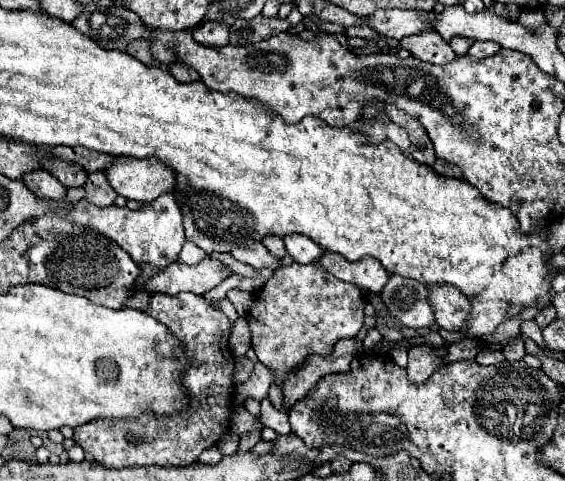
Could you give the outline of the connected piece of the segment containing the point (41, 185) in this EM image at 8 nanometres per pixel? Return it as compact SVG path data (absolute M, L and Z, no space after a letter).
M31 170L23 176L25 186L35 192L39 198L53 198L59 200L65 196L65 188L63 184L59 184L59 180L55 180L47 170Z

